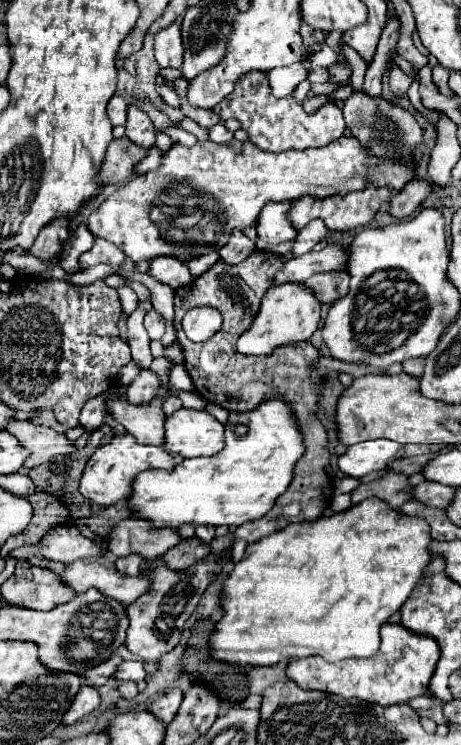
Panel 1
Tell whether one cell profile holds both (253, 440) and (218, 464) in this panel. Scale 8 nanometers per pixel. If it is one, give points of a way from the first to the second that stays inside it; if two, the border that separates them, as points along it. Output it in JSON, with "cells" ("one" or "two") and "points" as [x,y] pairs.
{"cells":"one","points":[[235,452]]}

